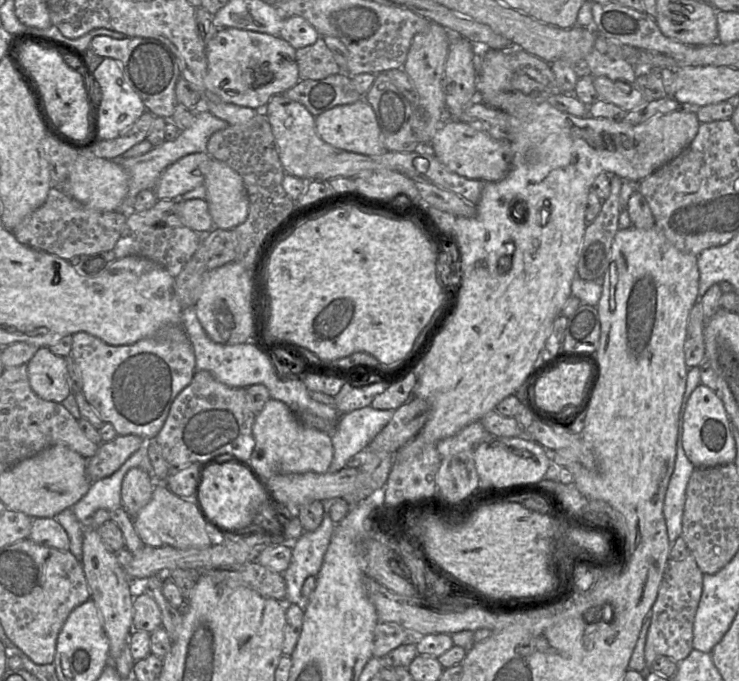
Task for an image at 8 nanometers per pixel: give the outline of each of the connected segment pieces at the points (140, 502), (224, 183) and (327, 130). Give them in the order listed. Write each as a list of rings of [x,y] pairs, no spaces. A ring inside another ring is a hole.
[[[141,468],[127,471],[121,484],[121,505],[131,517],[150,501],[156,483],[161,482],[153,480]]]
[[[210,159],[203,185],[215,228],[231,230],[247,219],[249,200],[243,179],[226,163]]]
[[[365,99],[353,104],[336,106],[315,117],[320,138],[338,151],[374,156],[386,153],[375,113]]]

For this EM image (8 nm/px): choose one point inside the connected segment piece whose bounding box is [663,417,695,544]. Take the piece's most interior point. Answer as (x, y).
(675, 496)

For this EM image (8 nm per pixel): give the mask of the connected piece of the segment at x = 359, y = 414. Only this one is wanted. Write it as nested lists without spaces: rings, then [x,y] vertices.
[[[371,405],[341,414],[331,433],[334,456],[329,473],[345,468],[348,462],[358,458],[378,433],[390,422],[395,410],[378,410]]]

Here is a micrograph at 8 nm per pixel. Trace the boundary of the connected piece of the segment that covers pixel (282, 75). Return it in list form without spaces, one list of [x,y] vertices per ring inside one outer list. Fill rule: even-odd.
[[[220,28],[206,45],[206,89],[224,103],[262,111],[272,97],[299,81],[296,49],[280,36],[237,28]]]

